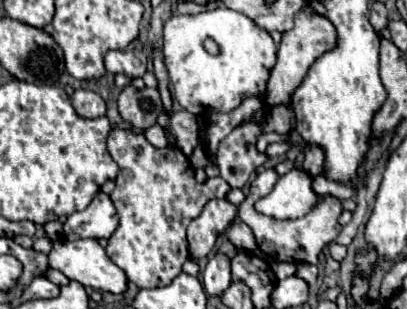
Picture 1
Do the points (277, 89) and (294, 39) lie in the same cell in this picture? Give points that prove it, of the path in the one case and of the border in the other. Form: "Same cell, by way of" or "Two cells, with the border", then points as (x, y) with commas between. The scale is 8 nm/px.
Same cell, by way of (278, 84)

